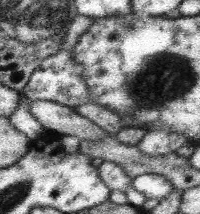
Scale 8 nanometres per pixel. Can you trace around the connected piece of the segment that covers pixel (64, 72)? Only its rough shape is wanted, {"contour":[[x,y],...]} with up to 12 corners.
{"contour":[[71,49],[48,55],[20,95],[92,103]]}

